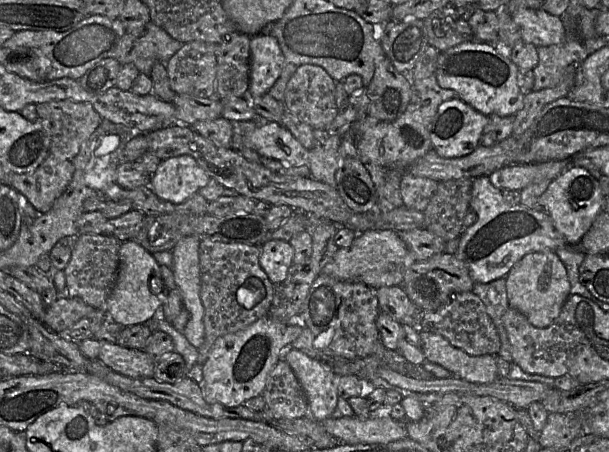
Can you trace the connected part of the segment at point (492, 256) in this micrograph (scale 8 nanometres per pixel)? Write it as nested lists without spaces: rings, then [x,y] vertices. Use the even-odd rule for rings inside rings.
[[[498,171],[490,176],[473,179],[470,208],[477,213],[477,221],[464,230],[455,255],[466,264],[475,283],[489,283],[499,278],[505,278],[511,268],[528,253],[555,251],[559,247],[570,246],[544,210],[534,210],[522,204],[510,204],[503,198]]]

